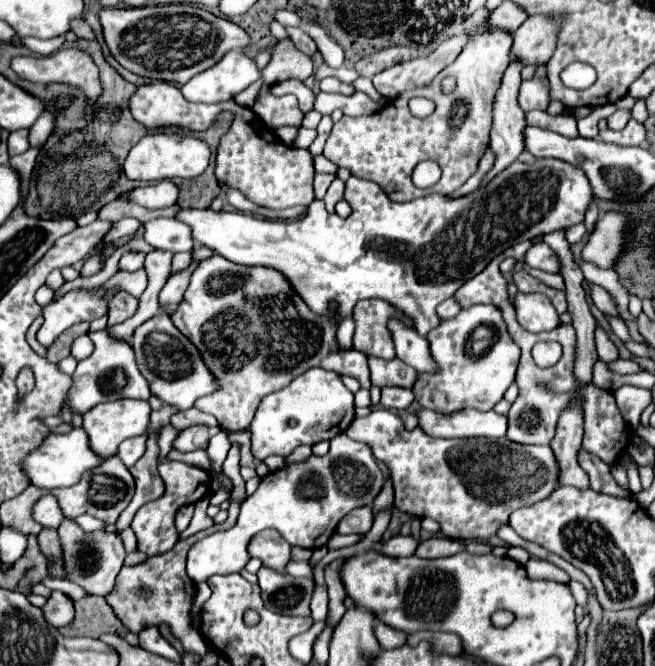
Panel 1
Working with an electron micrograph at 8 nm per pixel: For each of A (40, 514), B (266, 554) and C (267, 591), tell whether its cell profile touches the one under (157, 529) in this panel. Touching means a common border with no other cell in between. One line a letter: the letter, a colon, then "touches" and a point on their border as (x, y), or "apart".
A: apart
B: apart
C: apart

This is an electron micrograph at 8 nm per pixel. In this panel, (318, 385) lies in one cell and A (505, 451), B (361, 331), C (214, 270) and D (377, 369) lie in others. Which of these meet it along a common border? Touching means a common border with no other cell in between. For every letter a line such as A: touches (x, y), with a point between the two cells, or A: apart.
A: touches (349, 425)
B: apart
C: touches (289, 383)
D: apart

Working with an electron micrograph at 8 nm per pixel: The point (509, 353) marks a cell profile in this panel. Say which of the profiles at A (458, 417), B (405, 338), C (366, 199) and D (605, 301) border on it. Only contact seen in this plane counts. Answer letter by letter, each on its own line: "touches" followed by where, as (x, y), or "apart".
A: touches (456, 410)
B: touches (432, 359)
C: touches (432, 328)
D: apart

